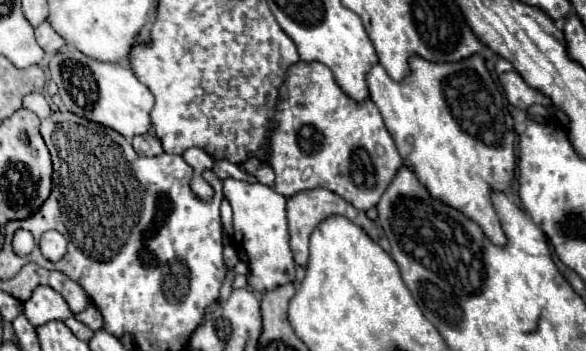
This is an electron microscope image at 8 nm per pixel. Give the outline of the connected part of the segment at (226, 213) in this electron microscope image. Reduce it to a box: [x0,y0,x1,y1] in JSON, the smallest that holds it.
[221,200,233,236]

